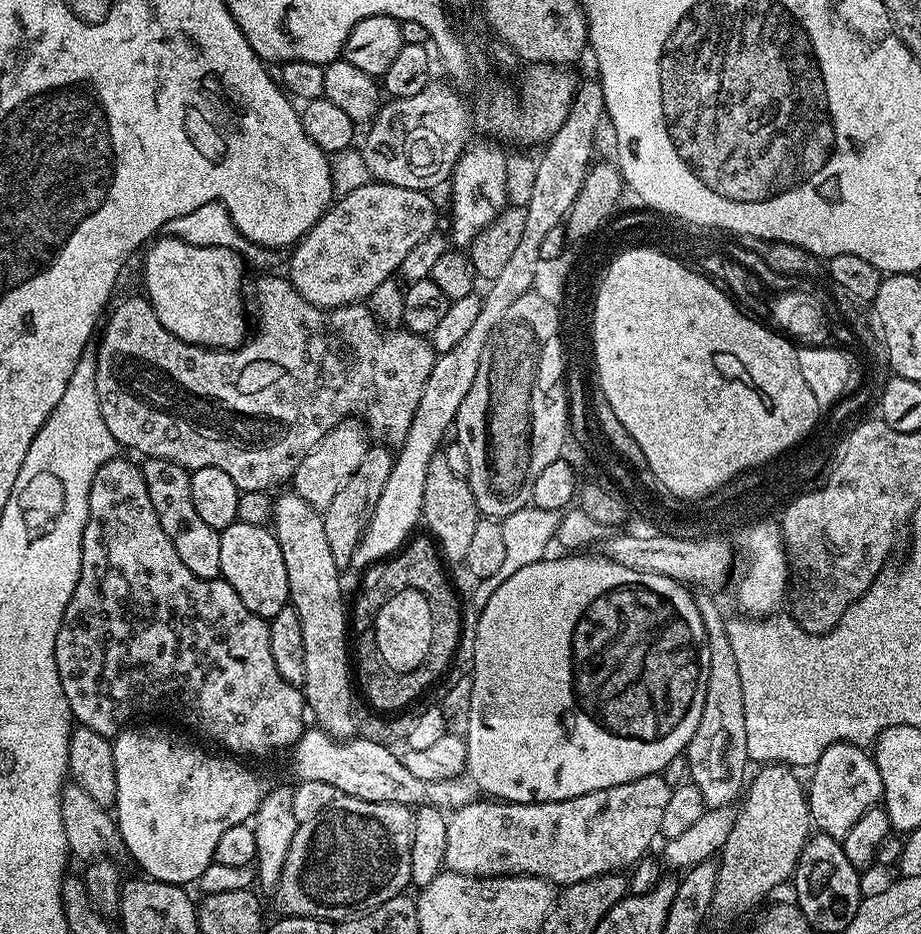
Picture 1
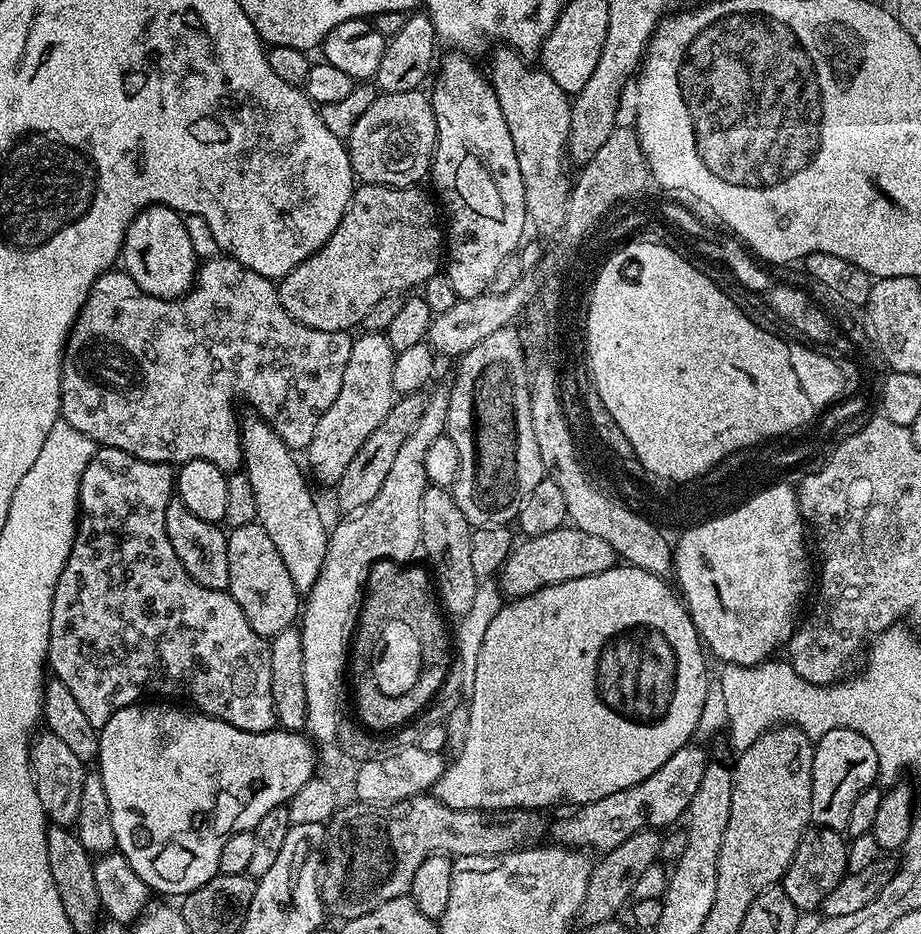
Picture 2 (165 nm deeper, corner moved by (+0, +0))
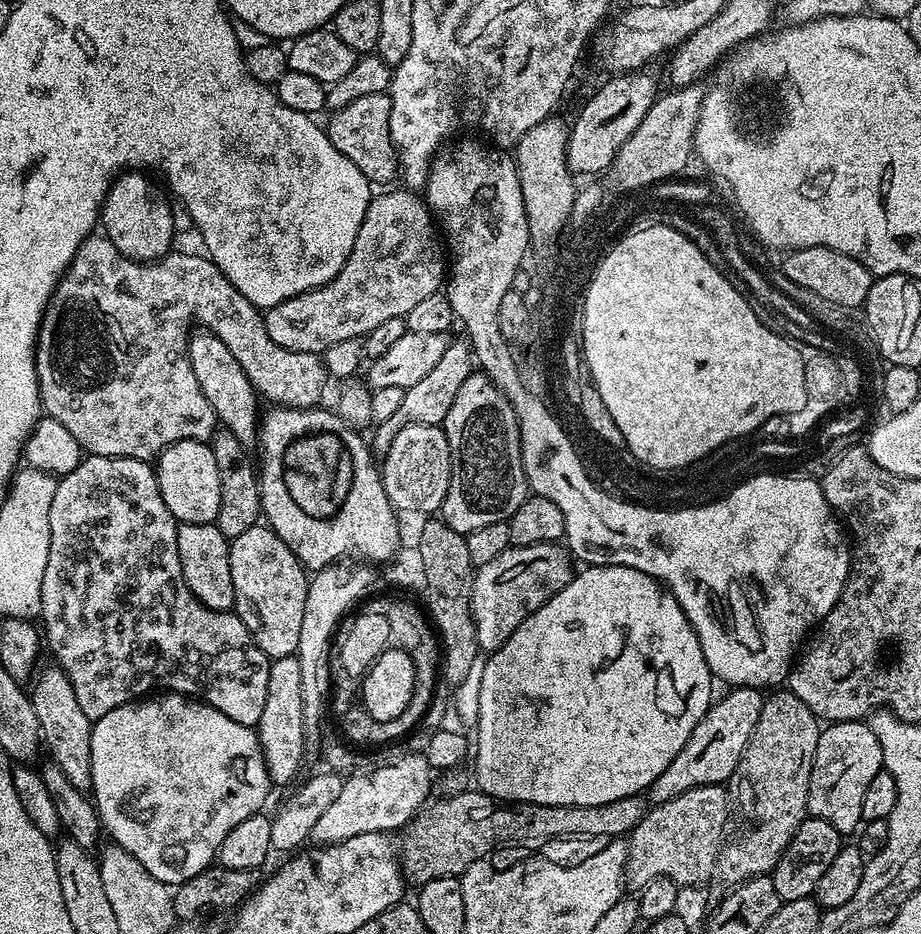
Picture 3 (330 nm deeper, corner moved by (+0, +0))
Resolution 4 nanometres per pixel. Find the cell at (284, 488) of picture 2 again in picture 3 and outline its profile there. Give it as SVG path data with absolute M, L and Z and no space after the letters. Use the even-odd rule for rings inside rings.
M196 330L189 335L188 357L190 366L194 366L194 378L198 378L198 386L202 386L202 394L206 394L206 402L210 402L217 421L228 432L234 434L234 438L238 438L238 442L242 442L244 448L255 449L260 435L261 401L246 370L238 366L238 358L230 354L222 338L207 330Z

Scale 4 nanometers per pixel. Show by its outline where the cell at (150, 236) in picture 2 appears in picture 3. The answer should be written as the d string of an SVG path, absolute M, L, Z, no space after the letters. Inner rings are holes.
M128 170L113 180L100 208L99 223L102 225L103 235L114 242L114 246L118 246L118 250L126 254L126 258L151 262L168 255L173 247L172 236L175 237L177 231L174 218L171 217L169 197L164 197L144 176L147 175L143 171Z

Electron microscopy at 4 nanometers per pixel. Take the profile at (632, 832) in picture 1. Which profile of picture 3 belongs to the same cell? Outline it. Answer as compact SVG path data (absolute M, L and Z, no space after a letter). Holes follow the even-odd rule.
M737 688L728 690L724 697L717 699L706 710L706 714L694 726L694 734L686 738L686 746L674 754L674 762L658 774L650 789L653 805L670 802L686 790L694 790L711 784L724 784L731 781L734 770L750 742L756 729L758 718L762 714L765 697L759 688ZM652 795L652 796L651 796Z

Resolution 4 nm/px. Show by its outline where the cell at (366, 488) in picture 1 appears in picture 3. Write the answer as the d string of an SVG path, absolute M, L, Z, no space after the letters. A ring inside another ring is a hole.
M453 339L446 346L446 354L442 354L442 359L434 365L434 370L430 370L430 374L426 374L426 378L422 378L422 382L404 389L402 403L399 404L395 414L375 425L376 433L370 436L370 447L373 453L388 452L390 442L394 442L398 430L402 430L411 424L443 425L446 414L450 414L450 406L454 406L454 397L457 396L462 382L466 382L466 378L474 370L472 349L467 339L459 339Z

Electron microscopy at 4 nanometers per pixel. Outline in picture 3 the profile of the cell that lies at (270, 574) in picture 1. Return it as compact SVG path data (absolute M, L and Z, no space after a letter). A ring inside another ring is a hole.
M263 523L250 526L250 530L238 534L238 538L234 538L229 543L228 553L230 554L230 578L234 578L234 598L236 599L234 611L236 615L250 630L256 645L272 660L296 655L310 579L304 565L290 550L290 546L286 542L282 542L282 538L278 538L275 530Z

